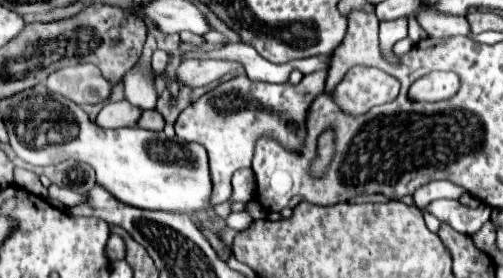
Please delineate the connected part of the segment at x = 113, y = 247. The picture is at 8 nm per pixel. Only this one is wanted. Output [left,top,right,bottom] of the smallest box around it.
[106,234,126,262]

